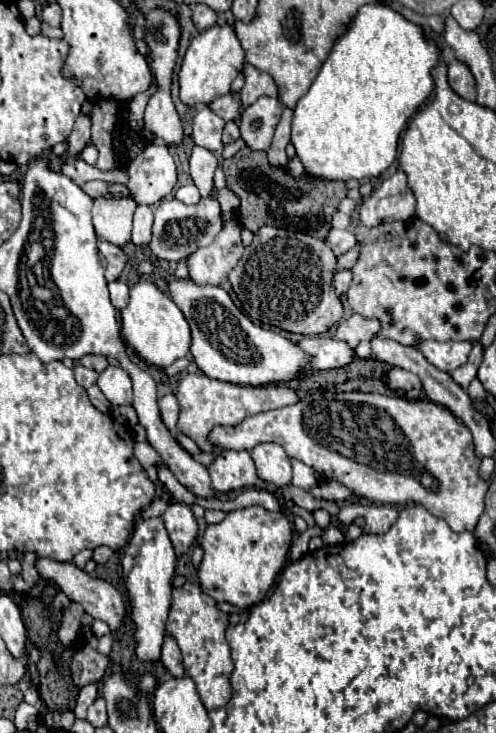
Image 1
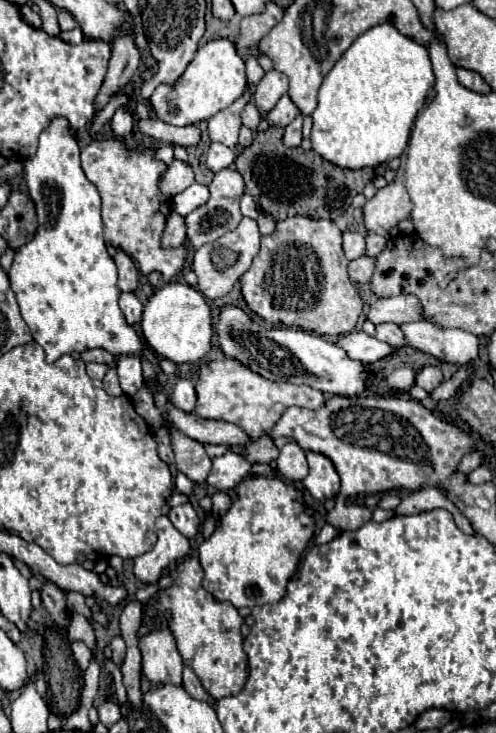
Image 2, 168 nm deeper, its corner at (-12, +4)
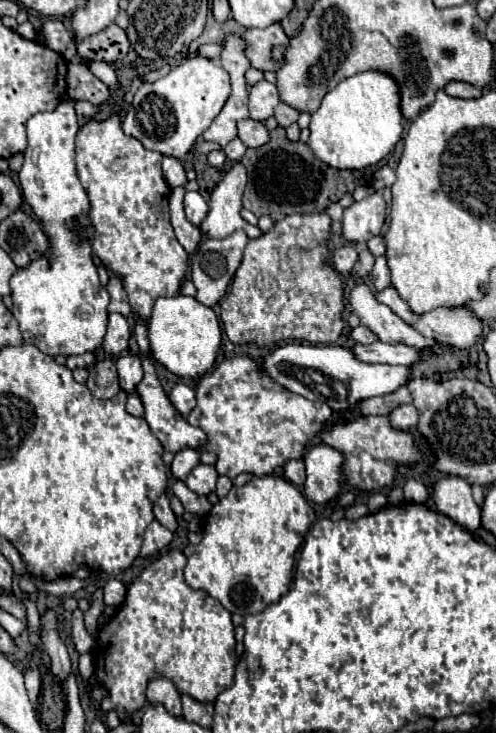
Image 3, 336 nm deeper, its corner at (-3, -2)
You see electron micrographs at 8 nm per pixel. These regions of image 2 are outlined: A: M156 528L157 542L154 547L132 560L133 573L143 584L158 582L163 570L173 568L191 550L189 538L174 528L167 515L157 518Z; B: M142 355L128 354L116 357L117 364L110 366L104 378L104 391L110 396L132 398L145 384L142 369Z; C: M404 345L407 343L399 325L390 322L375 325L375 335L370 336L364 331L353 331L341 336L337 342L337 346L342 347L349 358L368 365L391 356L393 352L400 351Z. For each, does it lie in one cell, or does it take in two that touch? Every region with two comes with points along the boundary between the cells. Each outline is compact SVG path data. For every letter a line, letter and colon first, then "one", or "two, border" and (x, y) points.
A: one
B: two, border (115, 364), (119, 385), (124, 394)
C: two, border (374, 336), (381, 341), (387, 341), (400, 347)

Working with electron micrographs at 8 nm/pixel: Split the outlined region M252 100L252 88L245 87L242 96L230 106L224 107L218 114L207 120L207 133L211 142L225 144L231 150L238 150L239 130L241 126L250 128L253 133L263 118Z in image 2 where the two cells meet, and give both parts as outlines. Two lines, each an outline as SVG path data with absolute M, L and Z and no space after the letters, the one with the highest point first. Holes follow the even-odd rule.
M245 87L242 96L230 106L207 120L207 133L211 142L225 144L231 150L238 150L239 130L243 126L241 112L252 101L252 88Z
M253 100L251 102L248 102L246 104L246 107L244 107L243 112L241 112L241 122L243 126L246 126L246 128L250 128L253 133L257 133L256 129L258 128L258 125L260 124L260 120L263 118L263 114L258 111L258 107L256 107L256 104L254 104Z

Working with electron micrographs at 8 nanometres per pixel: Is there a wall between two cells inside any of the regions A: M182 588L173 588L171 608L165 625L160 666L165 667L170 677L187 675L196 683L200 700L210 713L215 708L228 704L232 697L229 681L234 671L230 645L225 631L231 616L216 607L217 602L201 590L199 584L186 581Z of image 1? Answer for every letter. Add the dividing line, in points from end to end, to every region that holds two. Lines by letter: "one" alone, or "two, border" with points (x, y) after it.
A: two, border (165, 631), (175, 640), (179, 648), (185, 674)

